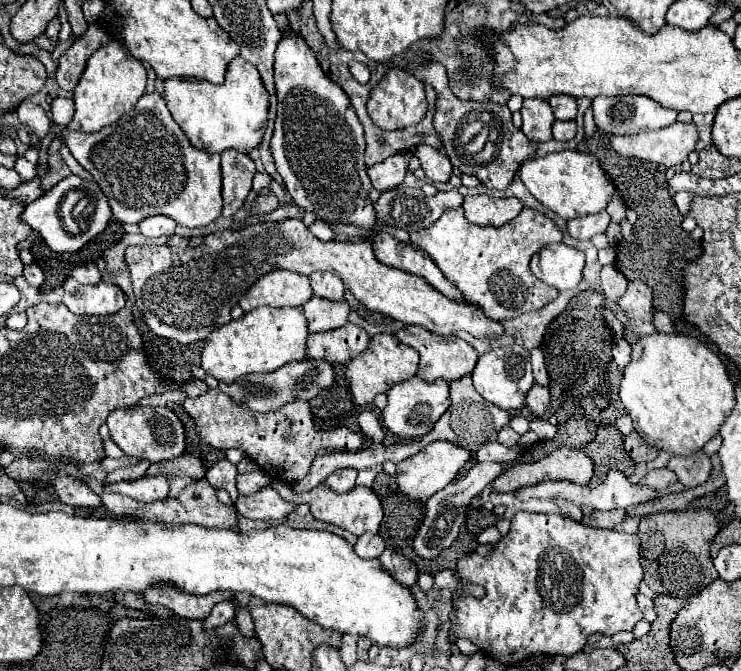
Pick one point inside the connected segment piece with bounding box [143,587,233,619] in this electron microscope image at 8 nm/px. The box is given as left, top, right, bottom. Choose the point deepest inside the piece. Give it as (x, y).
(189, 606)

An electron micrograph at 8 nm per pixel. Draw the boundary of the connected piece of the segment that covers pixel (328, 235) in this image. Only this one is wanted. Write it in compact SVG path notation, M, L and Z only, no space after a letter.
M317 221L315 225L311 225L309 231L311 231L317 239L321 239L321 241L333 241L333 239L335 239L331 227L329 227L327 223L323 223L323 221Z

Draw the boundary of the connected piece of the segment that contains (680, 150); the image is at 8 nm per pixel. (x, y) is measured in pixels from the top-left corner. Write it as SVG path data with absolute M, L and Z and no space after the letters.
M673 123L659 131L643 131L639 135L613 135L611 147L627 157L659 163L665 167L681 165L699 141L697 127L693 123Z

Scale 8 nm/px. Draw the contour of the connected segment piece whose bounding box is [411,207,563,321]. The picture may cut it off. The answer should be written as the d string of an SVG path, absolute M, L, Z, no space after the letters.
M451 207L445 209L443 217L433 225L411 233L411 243L435 261L445 279L453 283L469 303L479 305L485 315L495 321L539 311L543 305L557 299L559 291L541 283L531 273L529 261L543 245L559 241L563 241L563 233L553 219L529 207L501 227L471 225L463 215L463 207Z

